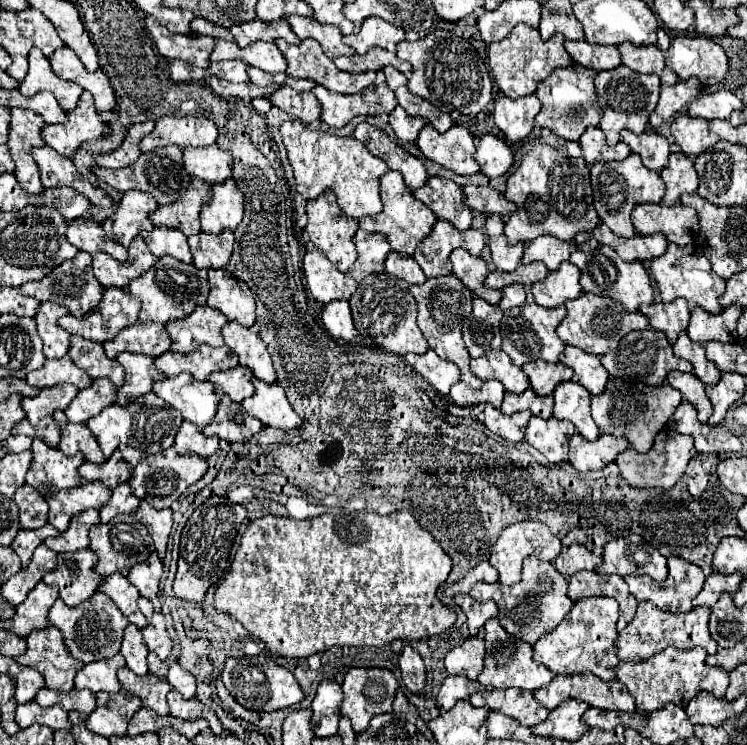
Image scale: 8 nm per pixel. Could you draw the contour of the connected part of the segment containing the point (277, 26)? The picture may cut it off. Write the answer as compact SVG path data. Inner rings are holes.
M250 20L244 24L236 24L230 28L234 40L238 46L248 46L254 40L274 40L274 38L284 38L290 44L298 44L300 38L294 36L290 26L284 20L272 20L272 22L262 22L262 20Z

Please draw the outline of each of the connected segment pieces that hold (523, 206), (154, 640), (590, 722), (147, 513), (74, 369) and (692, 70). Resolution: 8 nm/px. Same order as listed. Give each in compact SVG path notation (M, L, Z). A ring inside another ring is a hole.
M536 144L522 158L520 166L506 182L504 196L518 206L504 226L504 234L510 244L530 242L544 234L560 240L574 240L578 232L594 230L598 224L598 216L592 206L590 172L584 158L562 156L548 144Z
M152 612L148 616L148 624L146 624L146 630L142 630L142 638L144 638L144 644L148 646L148 650L158 654L160 660L168 658L168 654L172 650L172 640L166 632L166 624L164 624L162 614Z
M588 708L586 712L584 712L584 716L582 716L582 722L586 724L586 726L596 726L596 728L602 728L602 720L604 720L604 724L606 724L606 720L610 720L610 718L606 718L606 710L600 710L600 708Z
M140 502L140 508L132 516L150 530L154 546L156 546L156 552L158 552L160 558L164 558L170 528L172 528L172 510L170 508L156 510L148 502Z
M64 356L64 358L58 358L58 360L46 358L46 364L42 364L42 368L38 368L38 370L34 370L26 376L26 382L30 386L36 386L36 388L58 386L58 384L74 384L76 388L82 390L82 388L90 386L92 380L68 356Z
M674 36L664 56L666 66L672 68L680 80L696 76L704 86L722 82L728 70L728 58L722 46L704 36Z

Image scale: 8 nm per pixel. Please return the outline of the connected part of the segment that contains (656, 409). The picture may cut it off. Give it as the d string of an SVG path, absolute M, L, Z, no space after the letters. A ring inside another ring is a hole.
M612 378L602 394L592 396L592 418L604 434L626 438L636 452L648 452L652 448L654 436L662 430L662 426L668 422L668 418L680 404L680 398L682 394L668 384L648 386Z

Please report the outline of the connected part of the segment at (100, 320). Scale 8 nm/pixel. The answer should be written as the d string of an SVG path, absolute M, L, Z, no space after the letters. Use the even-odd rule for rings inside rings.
M104 288L98 308L80 318L66 314L58 320L58 324L70 334L78 334L94 342L106 342L112 340L122 328L134 324L138 320L138 312L140 302L136 298L128 296L120 288Z

